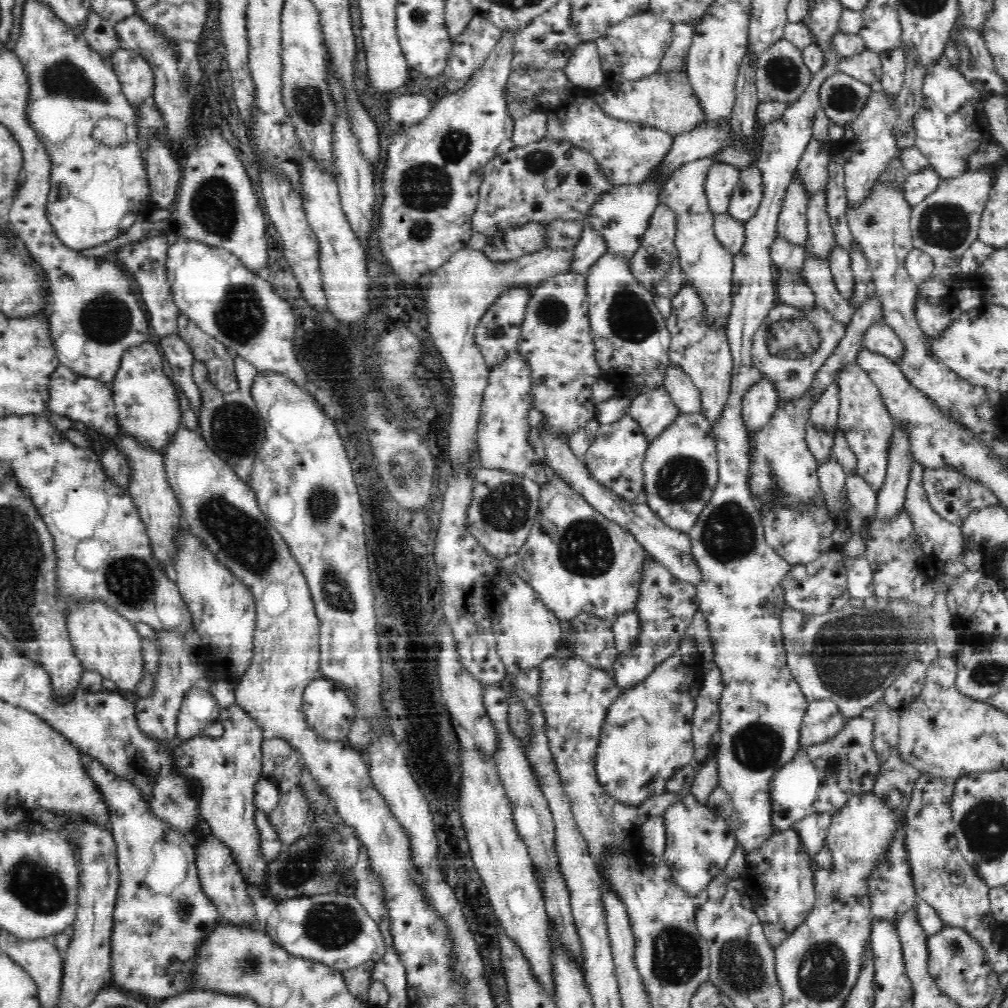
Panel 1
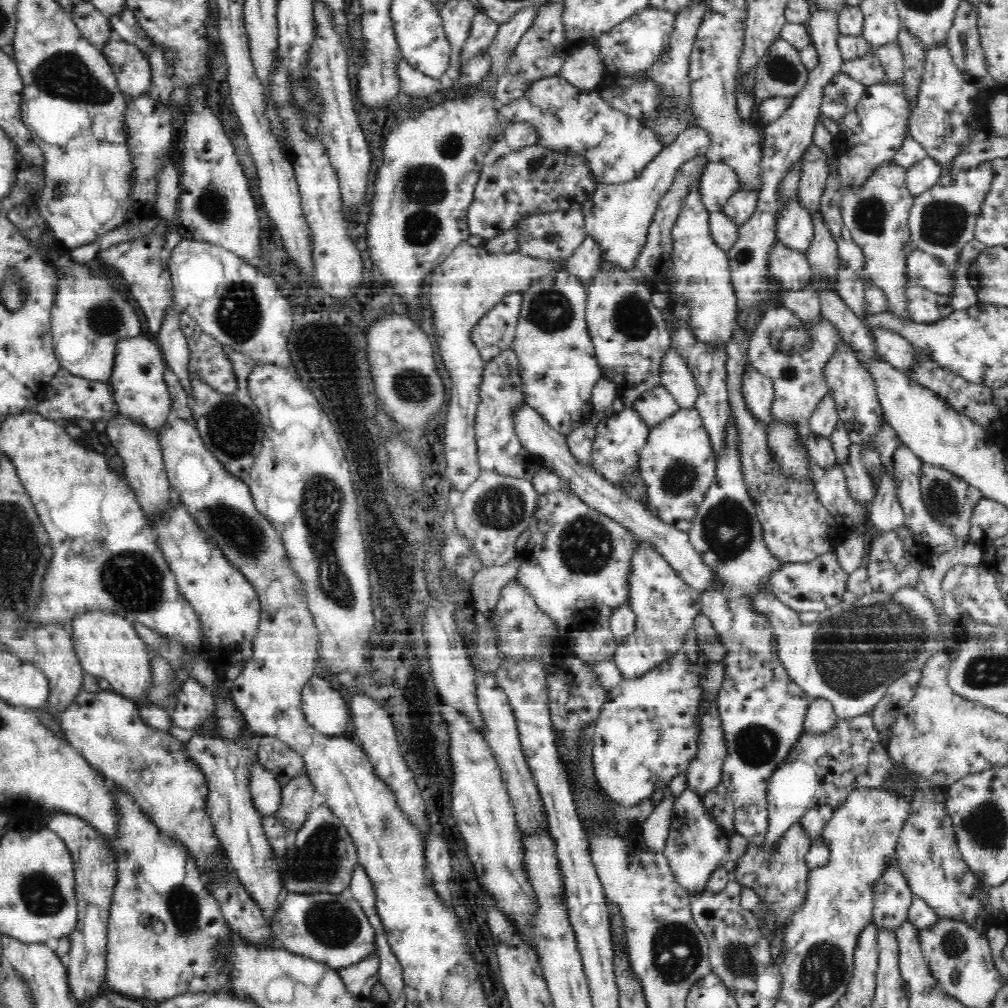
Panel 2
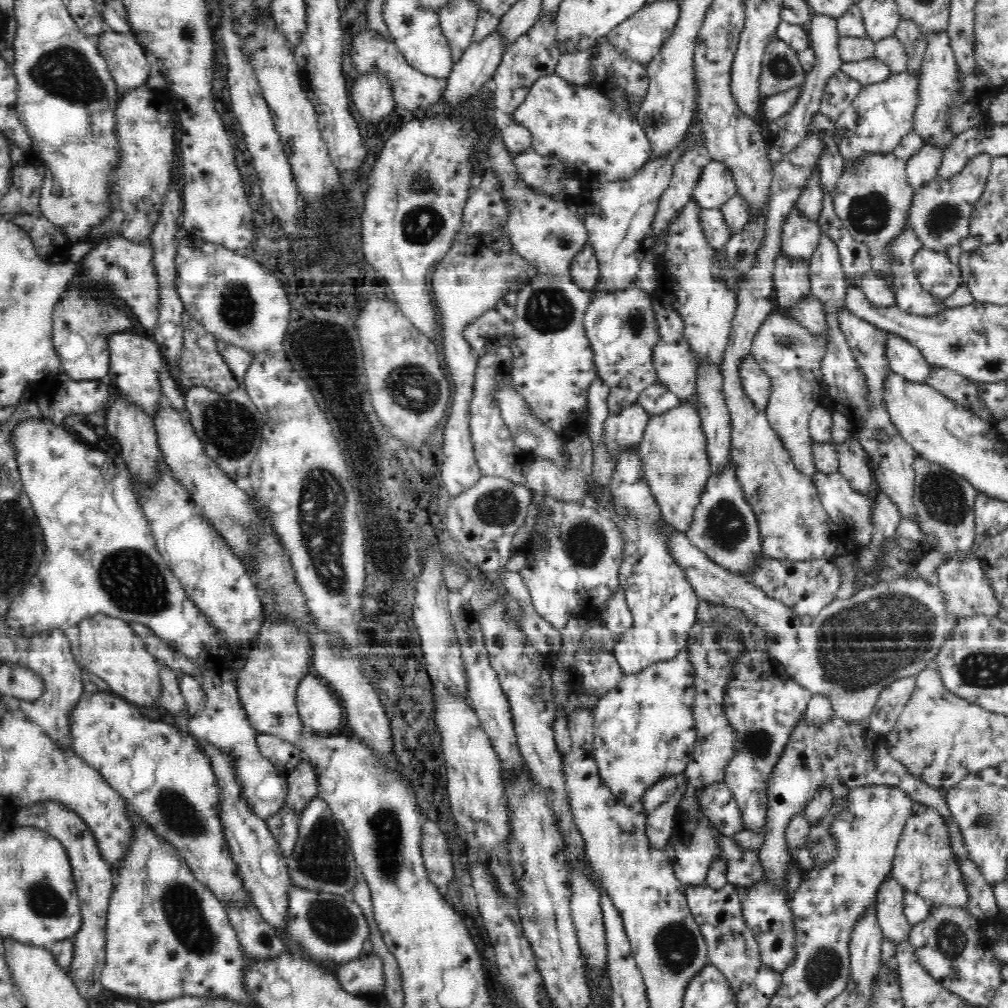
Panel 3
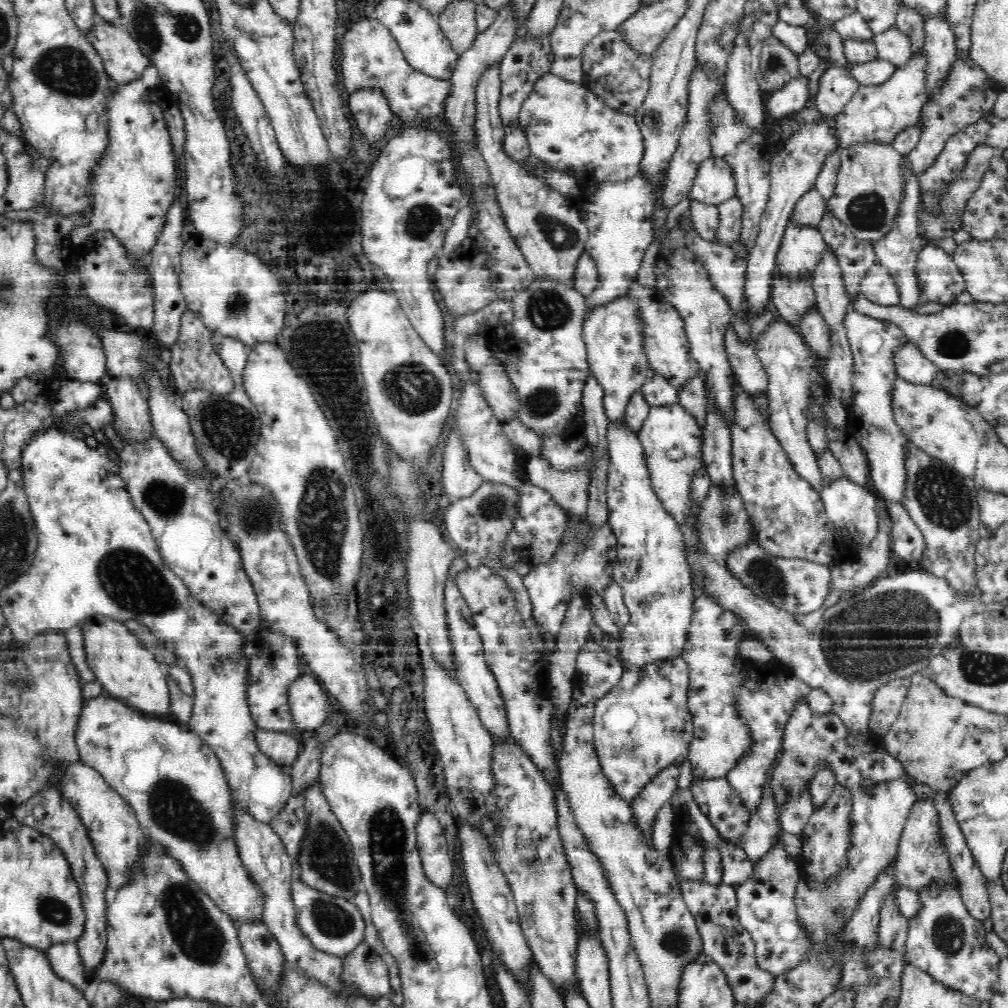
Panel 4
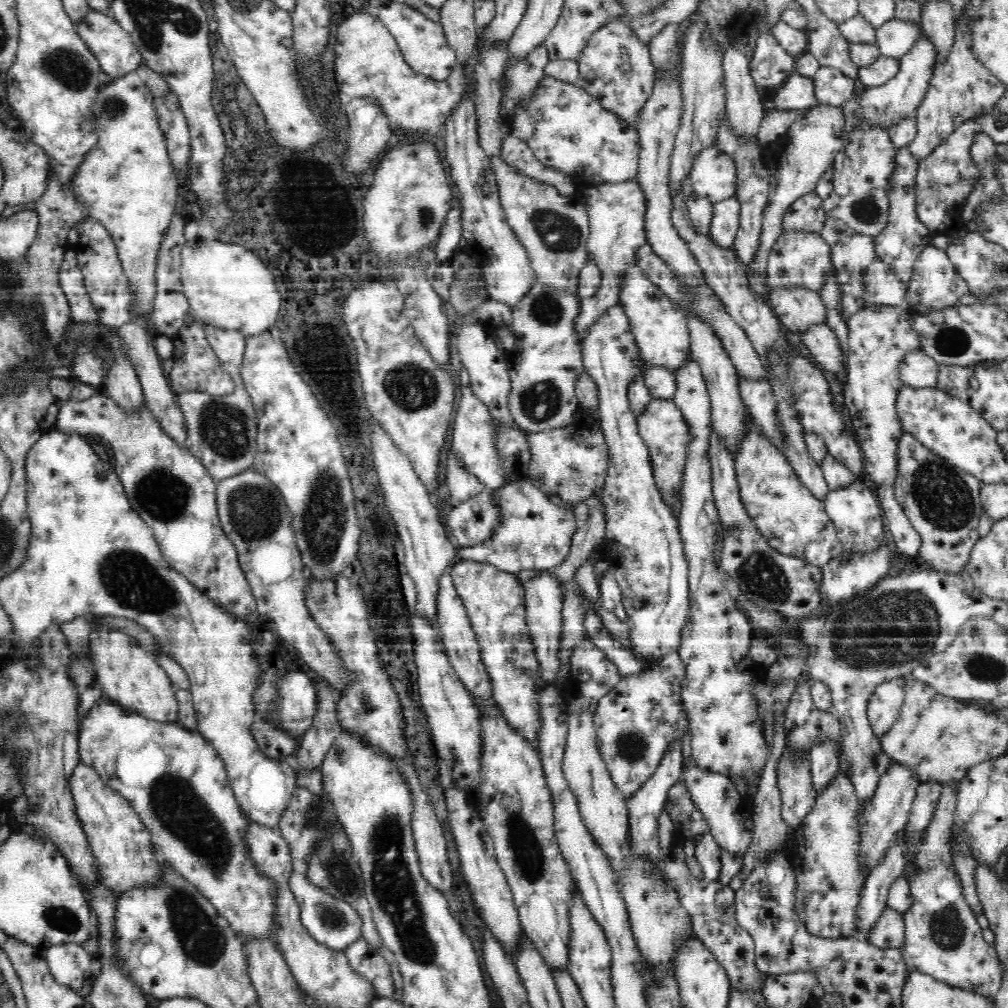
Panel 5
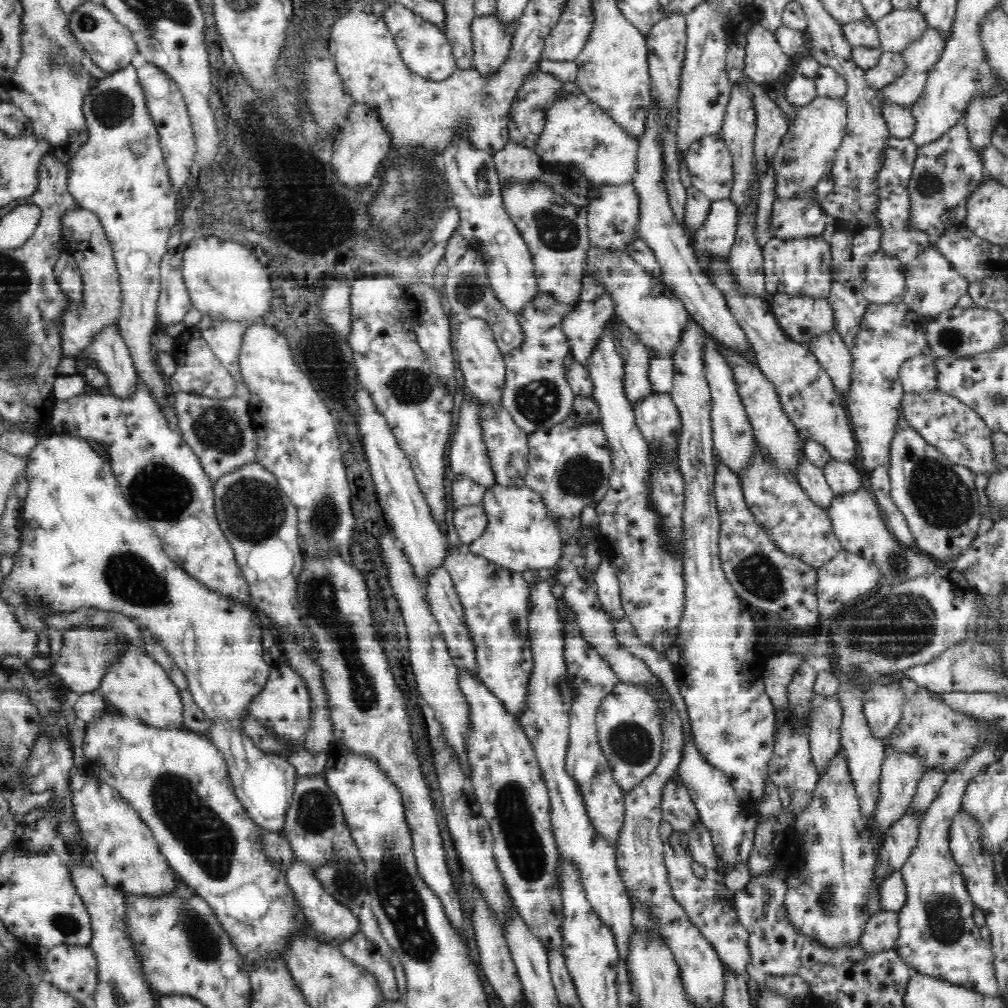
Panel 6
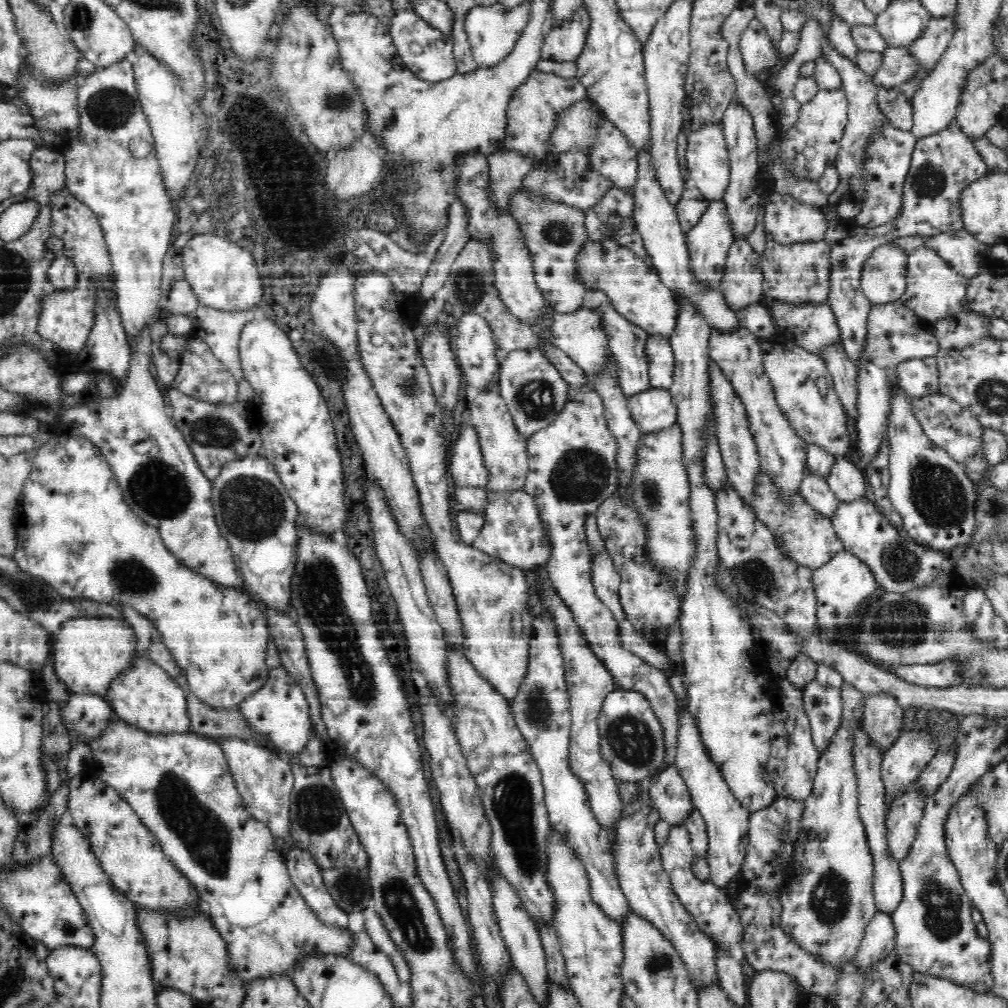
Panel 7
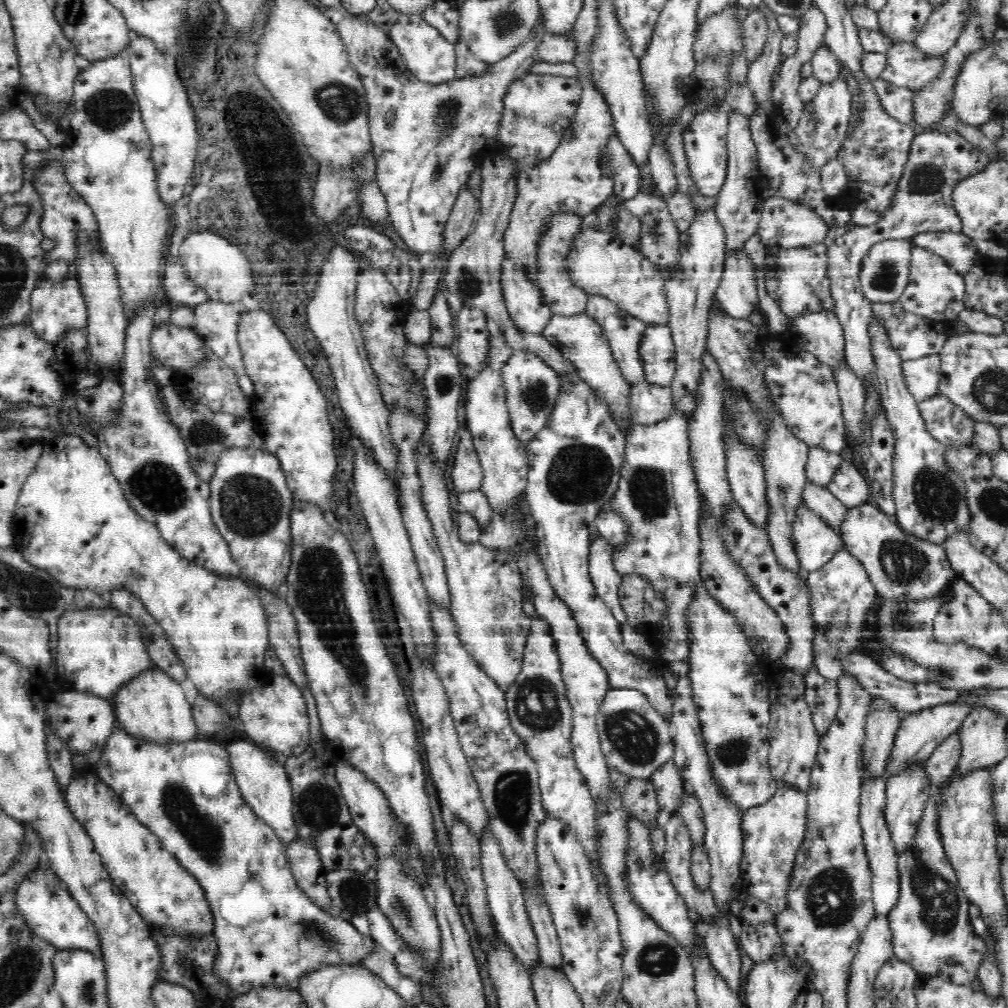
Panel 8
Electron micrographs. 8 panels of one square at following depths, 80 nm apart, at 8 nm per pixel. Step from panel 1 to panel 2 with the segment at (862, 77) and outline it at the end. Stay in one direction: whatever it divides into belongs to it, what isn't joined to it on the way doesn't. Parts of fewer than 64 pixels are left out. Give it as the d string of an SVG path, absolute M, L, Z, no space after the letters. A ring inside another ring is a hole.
M875 50L866 52L864 56L844 60L841 72L866 86L882 83L884 80L883 64Z

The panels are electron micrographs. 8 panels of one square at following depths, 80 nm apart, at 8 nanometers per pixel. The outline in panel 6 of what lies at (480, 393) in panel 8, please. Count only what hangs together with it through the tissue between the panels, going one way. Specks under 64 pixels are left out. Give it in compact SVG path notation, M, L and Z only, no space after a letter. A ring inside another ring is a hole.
M488 406L482 407L482 426L486 435L486 445L491 456L491 463L496 473L497 484L500 486L522 486L525 484L527 472L529 435L523 432L507 411L495 412Z

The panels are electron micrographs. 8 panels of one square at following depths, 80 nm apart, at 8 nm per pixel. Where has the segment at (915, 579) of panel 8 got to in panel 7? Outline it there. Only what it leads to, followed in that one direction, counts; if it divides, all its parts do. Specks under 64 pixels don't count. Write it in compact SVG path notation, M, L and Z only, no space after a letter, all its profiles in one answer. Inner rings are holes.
M867 491L855 500L840 501L832 514L831 523L846 551L855 554L873 568L877 583L886 590L904 592L914 584L924 584L943 569L952 569L950 557L924 548L906 538L876 510Z

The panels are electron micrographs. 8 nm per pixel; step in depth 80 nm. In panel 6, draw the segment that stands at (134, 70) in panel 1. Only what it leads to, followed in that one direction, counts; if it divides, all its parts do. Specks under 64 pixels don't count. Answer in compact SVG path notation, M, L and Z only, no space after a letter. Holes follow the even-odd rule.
M84 2L70 17L70 31L74 33L74 38L82 44L82 48L101 70L114 74L132 64L134 56L139 52L138 47L131 38L131 33L118 23L118 19L108 9Z

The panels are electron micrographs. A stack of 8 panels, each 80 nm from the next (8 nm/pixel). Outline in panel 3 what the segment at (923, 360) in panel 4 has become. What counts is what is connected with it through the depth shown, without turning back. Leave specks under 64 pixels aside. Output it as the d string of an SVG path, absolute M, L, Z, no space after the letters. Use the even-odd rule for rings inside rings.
M896 334L884 336L884 357L889 370L913 382L923 383L924 377L933 371L918 347Z

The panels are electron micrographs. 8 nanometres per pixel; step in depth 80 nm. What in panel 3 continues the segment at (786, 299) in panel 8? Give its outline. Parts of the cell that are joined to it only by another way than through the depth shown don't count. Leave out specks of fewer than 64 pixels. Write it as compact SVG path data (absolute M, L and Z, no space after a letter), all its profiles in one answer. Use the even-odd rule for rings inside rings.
M794 206L782 224L781 250L790 256L808 260L820 232L817 221L810 220L807 214Z

